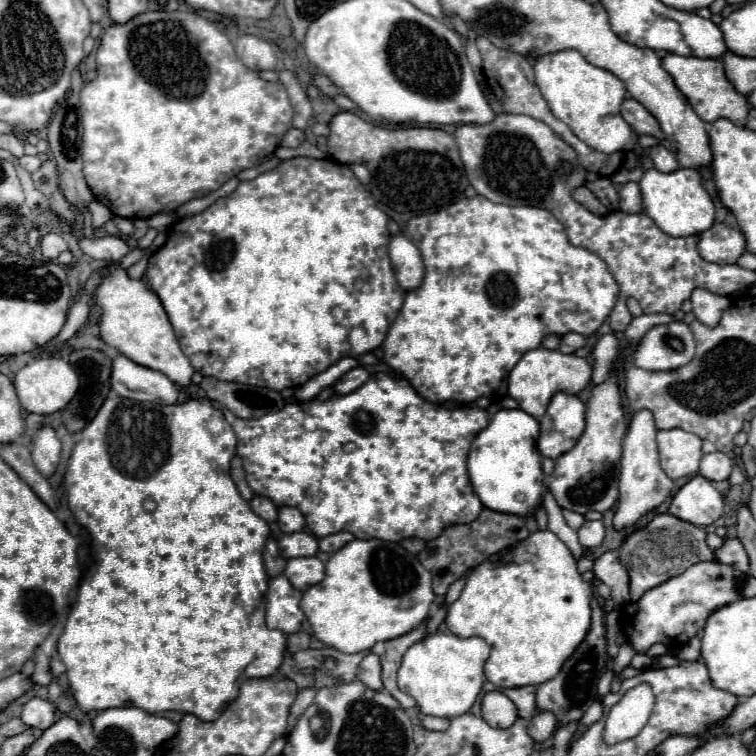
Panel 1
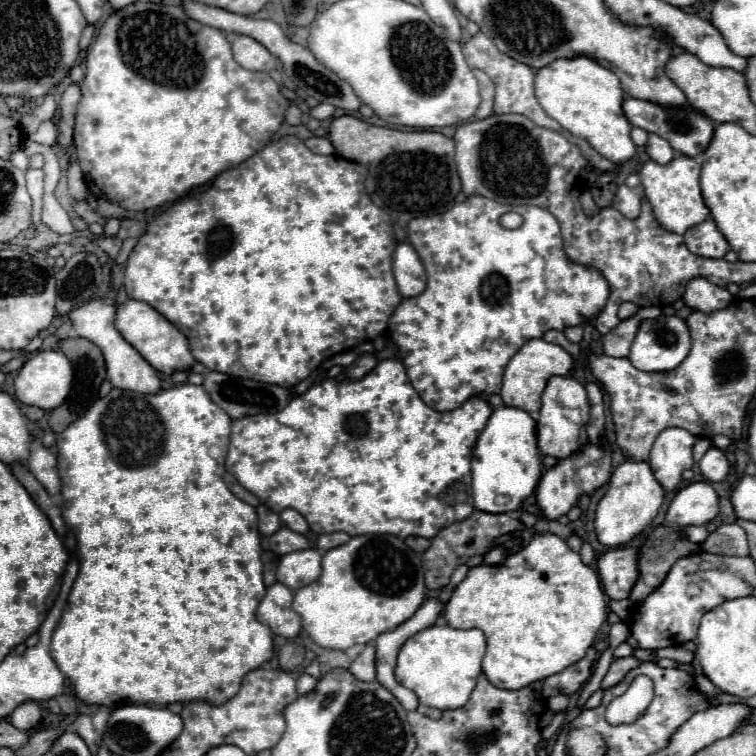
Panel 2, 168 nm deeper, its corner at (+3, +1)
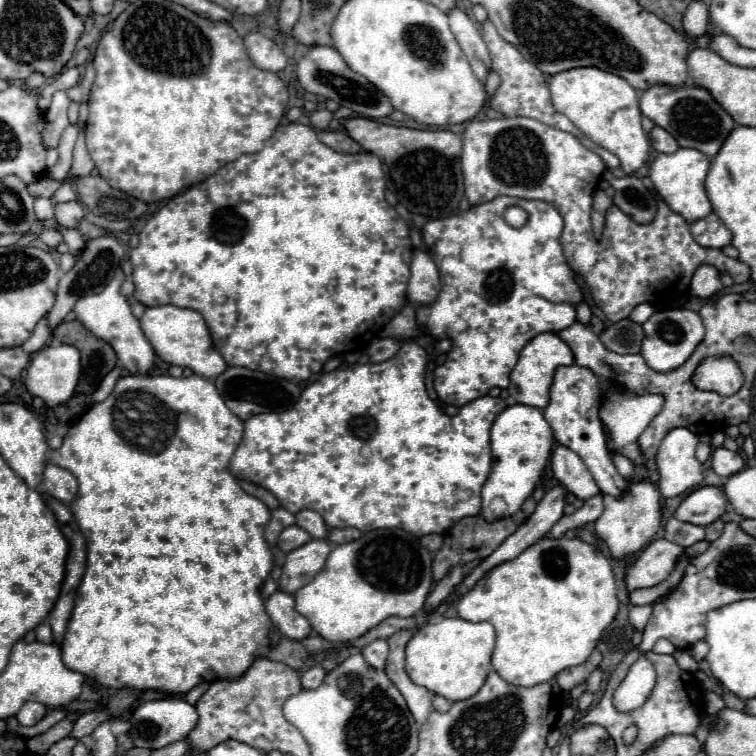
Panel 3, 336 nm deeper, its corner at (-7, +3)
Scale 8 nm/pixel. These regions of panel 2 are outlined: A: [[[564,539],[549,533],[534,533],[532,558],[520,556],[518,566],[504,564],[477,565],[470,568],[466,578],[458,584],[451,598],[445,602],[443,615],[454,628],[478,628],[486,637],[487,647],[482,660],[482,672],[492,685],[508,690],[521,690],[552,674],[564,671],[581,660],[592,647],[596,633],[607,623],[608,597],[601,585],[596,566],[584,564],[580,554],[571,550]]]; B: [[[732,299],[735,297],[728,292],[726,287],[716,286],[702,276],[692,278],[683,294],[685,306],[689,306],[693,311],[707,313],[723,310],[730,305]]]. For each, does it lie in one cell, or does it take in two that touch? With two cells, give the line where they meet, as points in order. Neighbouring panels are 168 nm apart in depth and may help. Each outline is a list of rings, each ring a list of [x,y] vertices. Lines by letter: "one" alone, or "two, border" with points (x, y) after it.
A: one
B: one

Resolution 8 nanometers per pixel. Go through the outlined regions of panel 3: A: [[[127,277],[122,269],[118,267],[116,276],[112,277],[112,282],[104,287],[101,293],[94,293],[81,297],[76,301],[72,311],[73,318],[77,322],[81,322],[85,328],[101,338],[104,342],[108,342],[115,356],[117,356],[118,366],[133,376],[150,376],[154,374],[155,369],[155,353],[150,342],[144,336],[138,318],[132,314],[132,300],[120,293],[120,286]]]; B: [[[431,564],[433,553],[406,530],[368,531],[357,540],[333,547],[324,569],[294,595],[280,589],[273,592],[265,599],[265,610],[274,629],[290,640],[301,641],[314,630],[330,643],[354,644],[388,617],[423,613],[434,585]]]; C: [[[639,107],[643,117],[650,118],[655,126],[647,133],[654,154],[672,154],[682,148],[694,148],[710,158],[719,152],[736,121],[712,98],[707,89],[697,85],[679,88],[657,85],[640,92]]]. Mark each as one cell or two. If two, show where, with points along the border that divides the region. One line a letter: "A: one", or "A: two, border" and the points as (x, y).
A: one
B: two, border (293, 595), (294, 607), (306, 618), (313, 629)
C: two, border (655, 126), (663, 127), (677, 141), (680, 147)

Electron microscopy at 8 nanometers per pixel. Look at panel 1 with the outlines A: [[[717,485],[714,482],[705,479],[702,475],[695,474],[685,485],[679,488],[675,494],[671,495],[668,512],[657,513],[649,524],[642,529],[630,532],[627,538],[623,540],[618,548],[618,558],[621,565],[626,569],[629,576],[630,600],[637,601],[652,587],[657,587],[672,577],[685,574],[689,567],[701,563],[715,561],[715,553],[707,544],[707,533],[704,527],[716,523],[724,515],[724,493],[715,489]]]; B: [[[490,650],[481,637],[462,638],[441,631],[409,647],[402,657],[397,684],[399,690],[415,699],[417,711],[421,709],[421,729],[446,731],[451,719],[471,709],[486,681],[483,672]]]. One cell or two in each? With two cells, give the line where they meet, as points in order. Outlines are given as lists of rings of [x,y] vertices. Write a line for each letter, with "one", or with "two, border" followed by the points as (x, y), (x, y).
A: two, border (668, 513), (686, 520), (703, 528)
B: two, border (421, 715), (440, 716), (449, 720)

